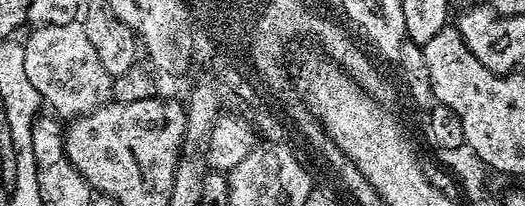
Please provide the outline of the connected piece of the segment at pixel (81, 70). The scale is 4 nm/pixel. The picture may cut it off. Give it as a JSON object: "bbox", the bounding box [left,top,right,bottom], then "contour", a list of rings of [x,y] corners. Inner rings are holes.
{"bbox":[24,22,114,121],"contour":[[[81,22],[36,27],[29,33],[31,35],[24,39],[24,70],[28,72],[36,93],[40,93],[43,104],[47,108],[51,107],[49,110],[55,116],[66,121],[73,121],[78,116],[92,113],[97,107],[111,102],[114,79],[108,73],[108,69],[104,69],[96,49],[92,49],[92,41],[88,41],[88,33],[83,29]]]}

